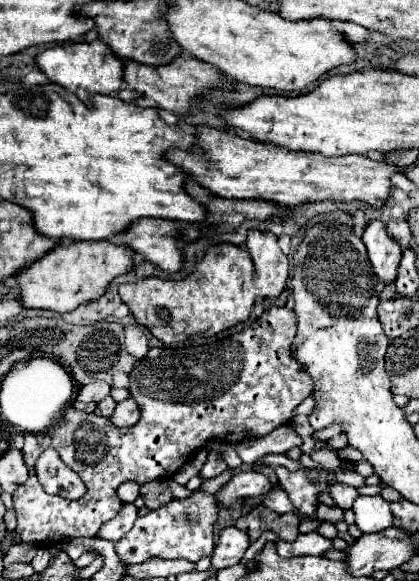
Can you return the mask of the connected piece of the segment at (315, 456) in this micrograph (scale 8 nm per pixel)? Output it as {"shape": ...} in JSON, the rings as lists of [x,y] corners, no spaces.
{"shape":[[[327,448],[312,451],[310,457],[327,471],[333,470],[340,462],[336,452]]]}

